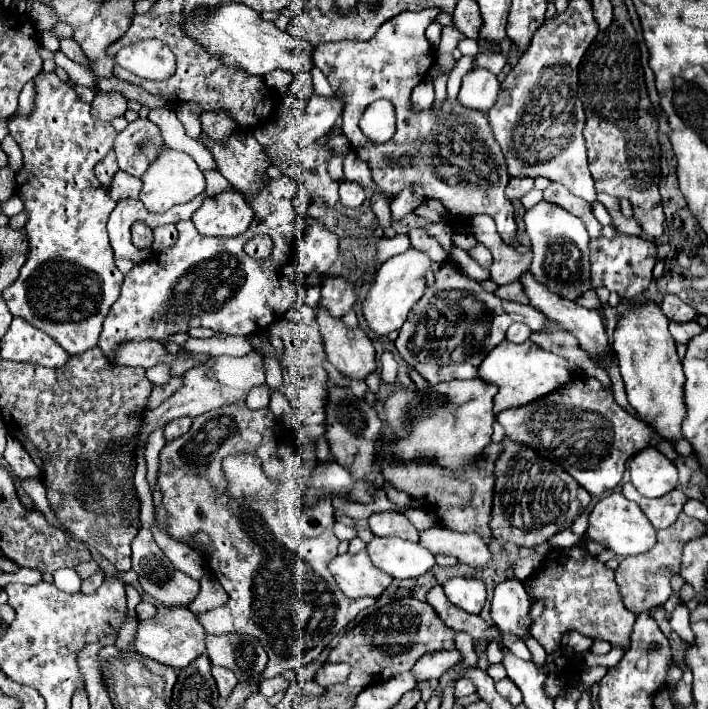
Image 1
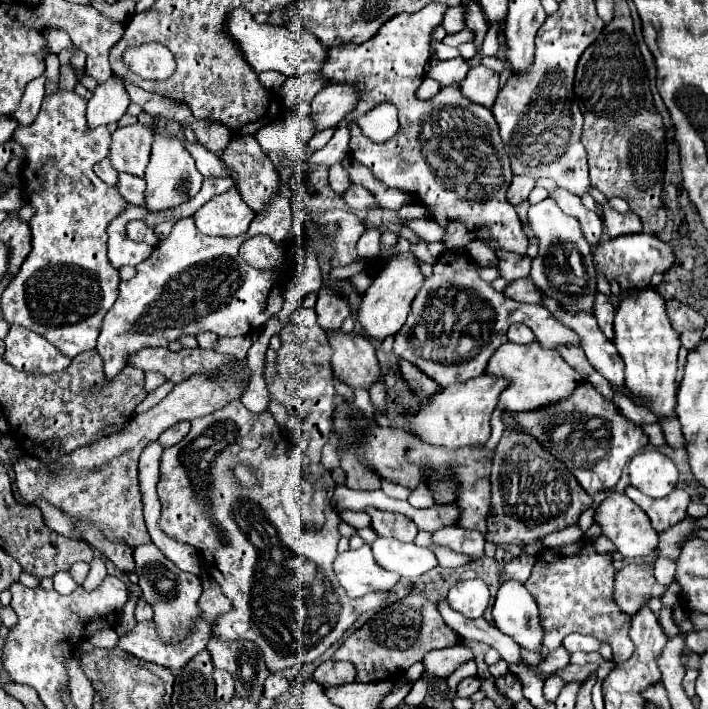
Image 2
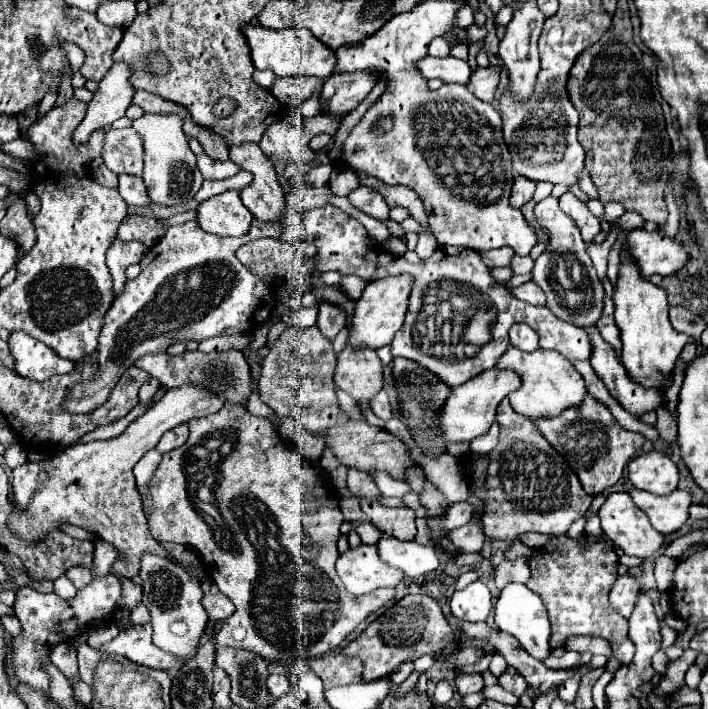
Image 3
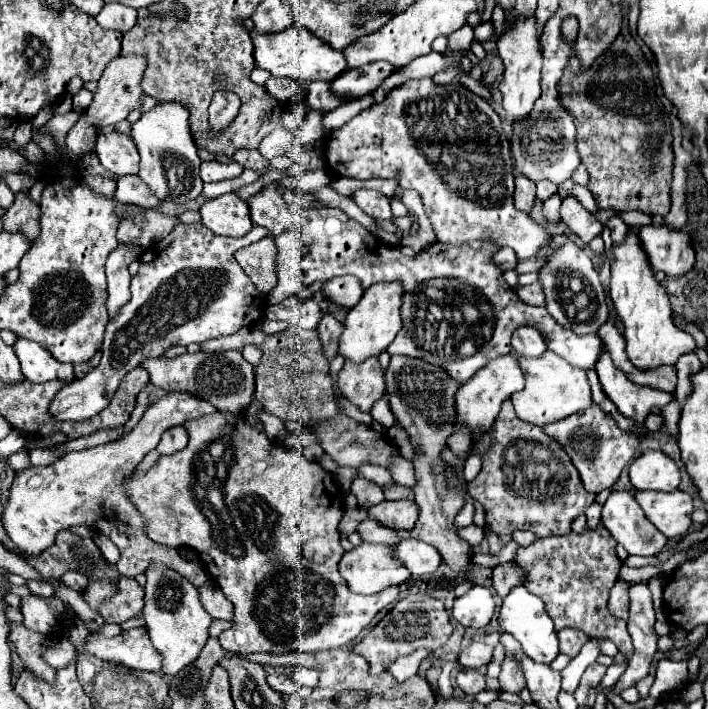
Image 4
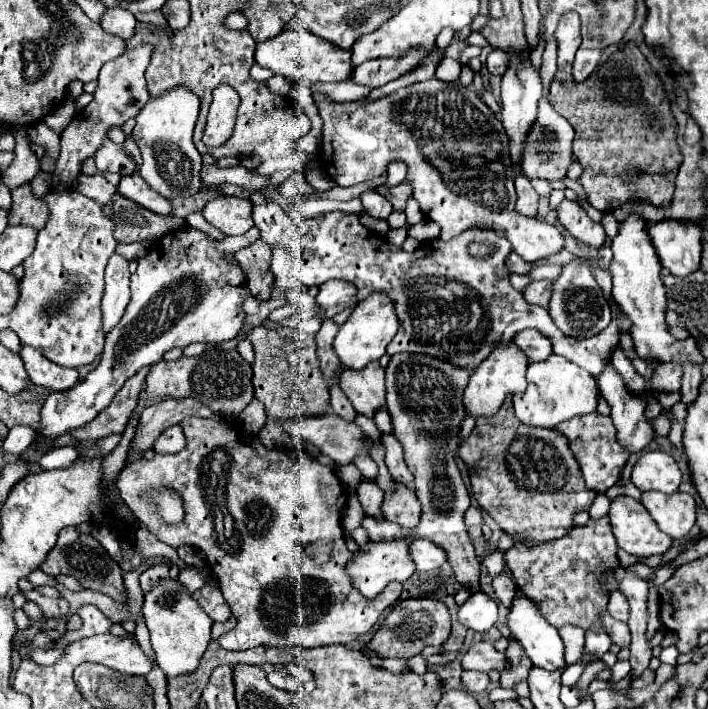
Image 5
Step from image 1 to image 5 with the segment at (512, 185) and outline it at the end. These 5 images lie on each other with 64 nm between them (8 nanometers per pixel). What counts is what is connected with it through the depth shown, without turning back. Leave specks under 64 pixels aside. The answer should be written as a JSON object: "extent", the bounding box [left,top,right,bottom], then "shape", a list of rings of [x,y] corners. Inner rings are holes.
{"extent":[516,176,538,218],"shape":[[[518,176],[516,178],[516,194],[518,194],[518,202],[516,202],[516,210],[522,216],[530,216],[534,218],[538,212],[538,194],[532,188],[530,180],[526,176]]]}

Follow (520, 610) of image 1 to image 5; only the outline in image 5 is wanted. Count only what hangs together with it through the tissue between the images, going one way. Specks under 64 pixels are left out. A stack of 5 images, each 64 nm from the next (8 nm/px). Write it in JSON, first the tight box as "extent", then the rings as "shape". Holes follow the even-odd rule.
{"extent":[508,596,564,672],"shape":[[[516,596],[508,612],[508,626],[514,638],[524,646],[534,666],[548,672],[564,670],[564,644],[558,630],[550,626],[538,610],[538,604],[526,596]]]}

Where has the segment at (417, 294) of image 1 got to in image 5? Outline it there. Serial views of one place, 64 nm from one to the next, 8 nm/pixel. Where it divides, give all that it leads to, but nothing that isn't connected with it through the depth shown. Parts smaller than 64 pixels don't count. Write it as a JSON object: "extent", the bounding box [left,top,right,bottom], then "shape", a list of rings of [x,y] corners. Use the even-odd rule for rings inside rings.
{"extent":[334,294,398,370],"shape":[[[372,294],[364,302],[360,302],[350,318],[340,326],[336,338],[334,338],[334,352],[338,354],[340,362],[348,370],[360,370],[370,362],[380,360],[380,356],[386,354],[388,342],[394,338],[398,330],[398,318],[394,314],[394,304],[386,294]]]}

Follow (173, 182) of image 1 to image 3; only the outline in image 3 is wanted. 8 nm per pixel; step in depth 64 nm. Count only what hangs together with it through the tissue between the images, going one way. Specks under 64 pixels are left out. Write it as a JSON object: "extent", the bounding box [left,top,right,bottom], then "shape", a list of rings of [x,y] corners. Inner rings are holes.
{"extent":[132,114,204,206],"shape":[[[144,114],[132,122],[138,136],[144,140],[144,174],[142,180],[154,204],[174,206],[188,202],[200,190],[204,178],[196,166],[196,154],[188,146],[188,136],[182,130],[184,116],[180,114]]]}

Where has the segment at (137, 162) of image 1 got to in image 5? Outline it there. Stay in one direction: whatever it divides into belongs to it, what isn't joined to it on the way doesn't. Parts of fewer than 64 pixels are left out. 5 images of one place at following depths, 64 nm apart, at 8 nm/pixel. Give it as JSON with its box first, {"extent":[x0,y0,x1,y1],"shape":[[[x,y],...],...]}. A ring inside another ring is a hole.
{"extent":[94,140,136,176],"shape":[[[106,140],[104,146],[96,152],[94,164],[100,172],[118,172],[120,176],[130,176],[136,170],[136,162],[126,154],[124,146]]]}

